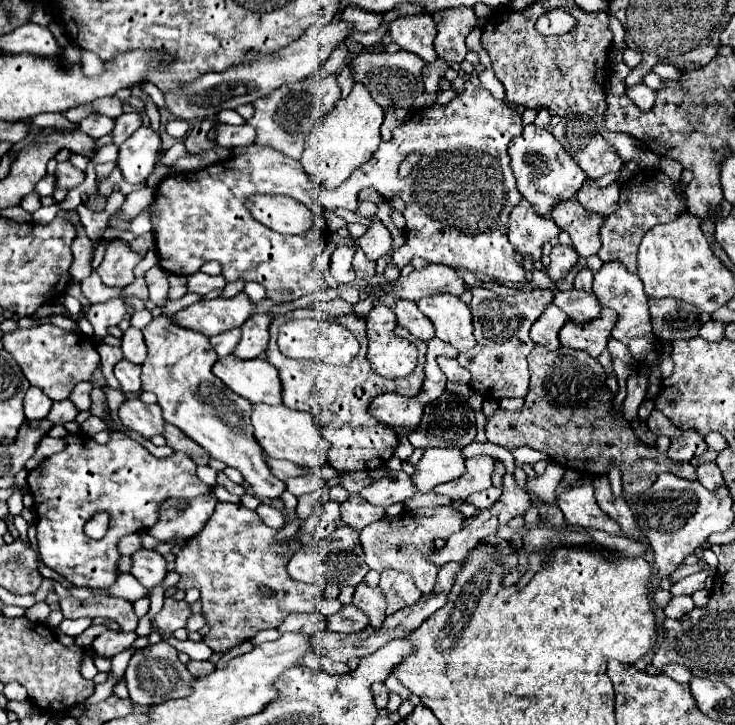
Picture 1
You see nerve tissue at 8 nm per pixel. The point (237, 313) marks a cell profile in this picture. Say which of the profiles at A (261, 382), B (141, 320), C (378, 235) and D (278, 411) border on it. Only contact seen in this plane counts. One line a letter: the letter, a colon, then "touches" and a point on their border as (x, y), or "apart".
A: apart
B: apart
C: apart
D: apart

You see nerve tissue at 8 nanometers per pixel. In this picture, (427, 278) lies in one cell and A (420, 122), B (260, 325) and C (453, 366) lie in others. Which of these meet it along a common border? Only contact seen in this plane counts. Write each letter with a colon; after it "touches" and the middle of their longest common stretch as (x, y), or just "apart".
A: touches (444, 264)
B: apart
C: apart

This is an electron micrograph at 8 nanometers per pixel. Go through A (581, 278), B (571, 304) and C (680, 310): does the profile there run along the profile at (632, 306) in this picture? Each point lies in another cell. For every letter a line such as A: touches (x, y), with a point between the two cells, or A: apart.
A: touches (592, 282)
B: touches (598, 299)
C: touches (651, 324)

